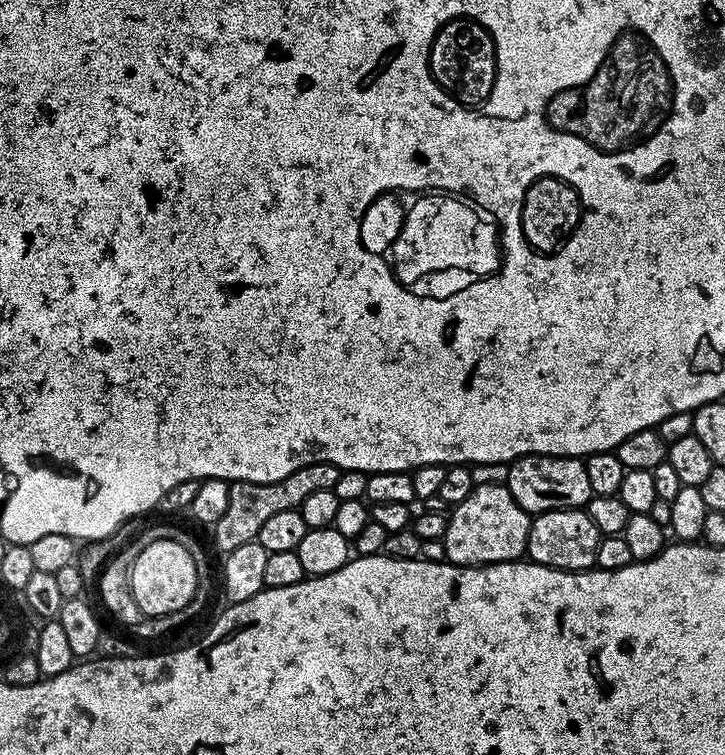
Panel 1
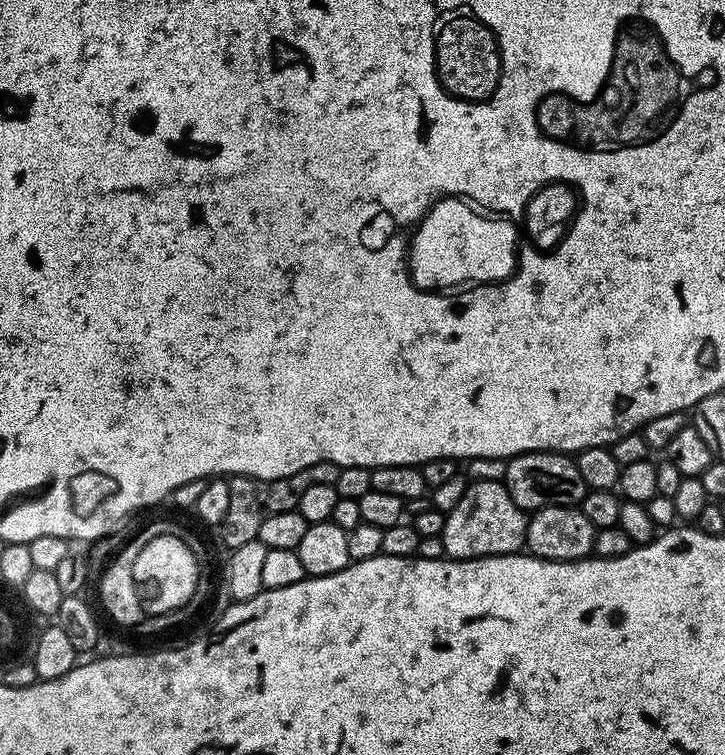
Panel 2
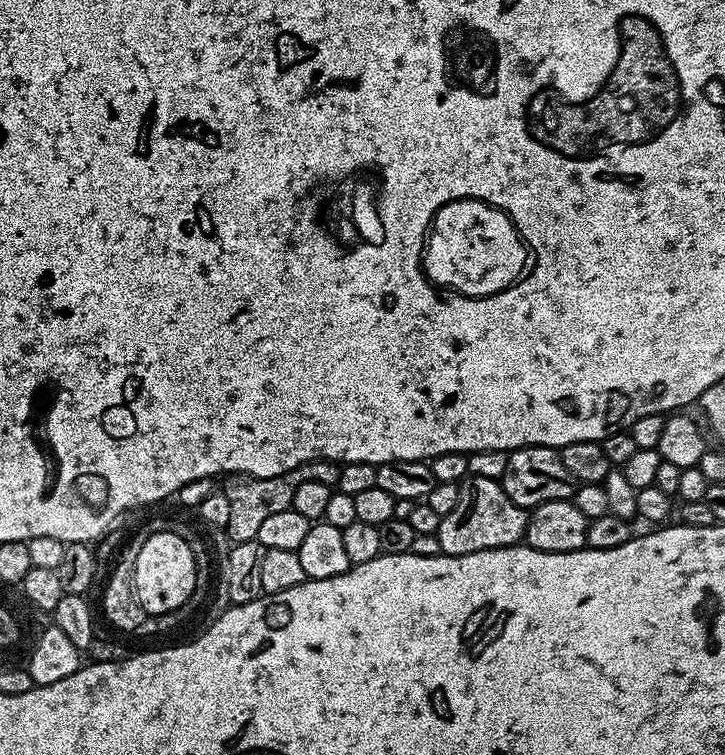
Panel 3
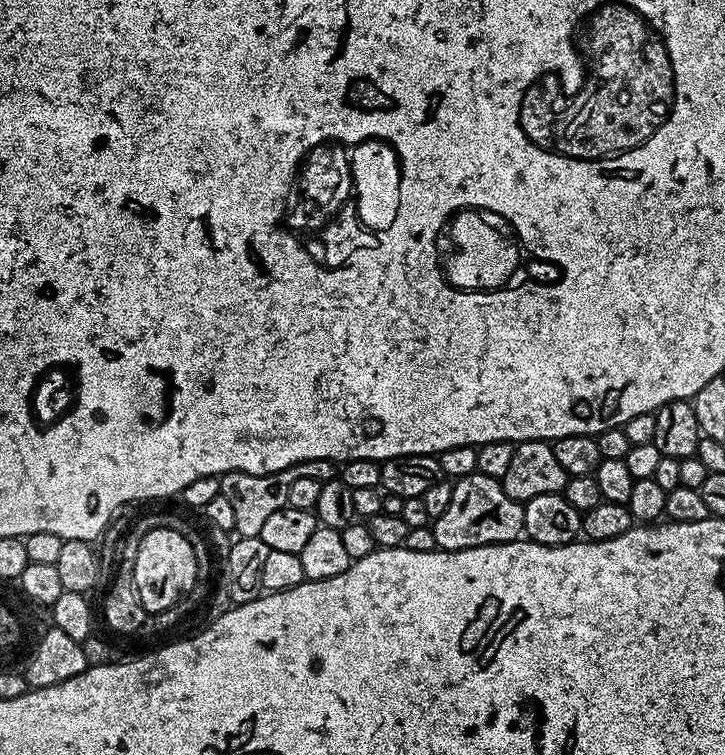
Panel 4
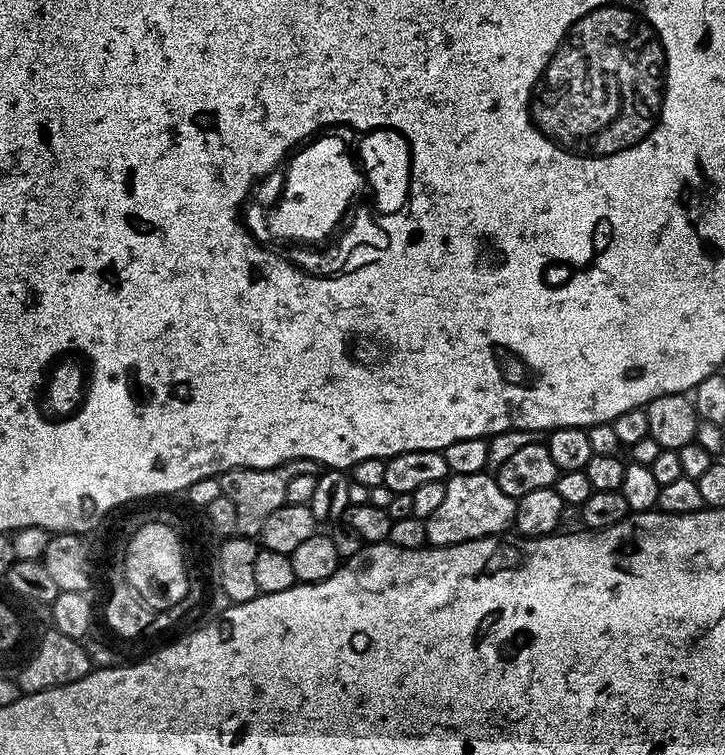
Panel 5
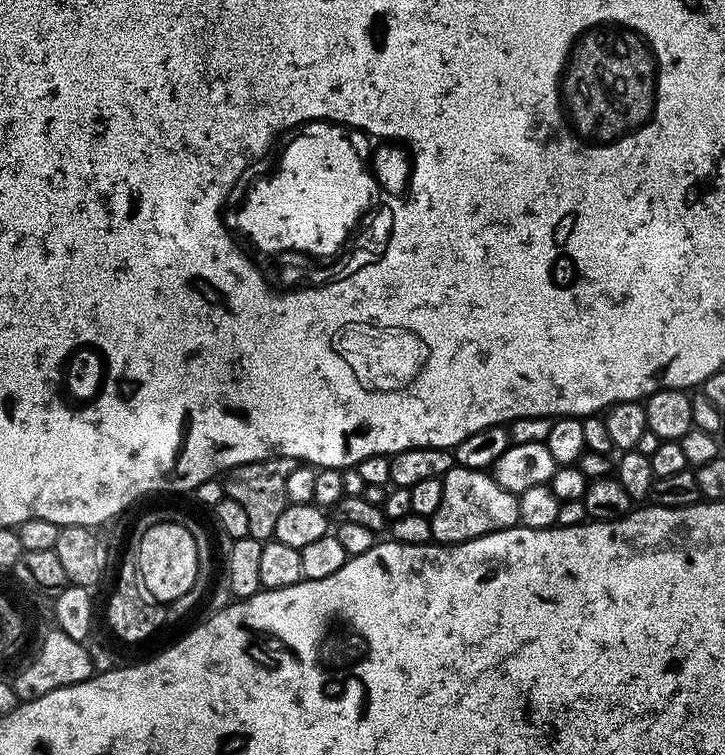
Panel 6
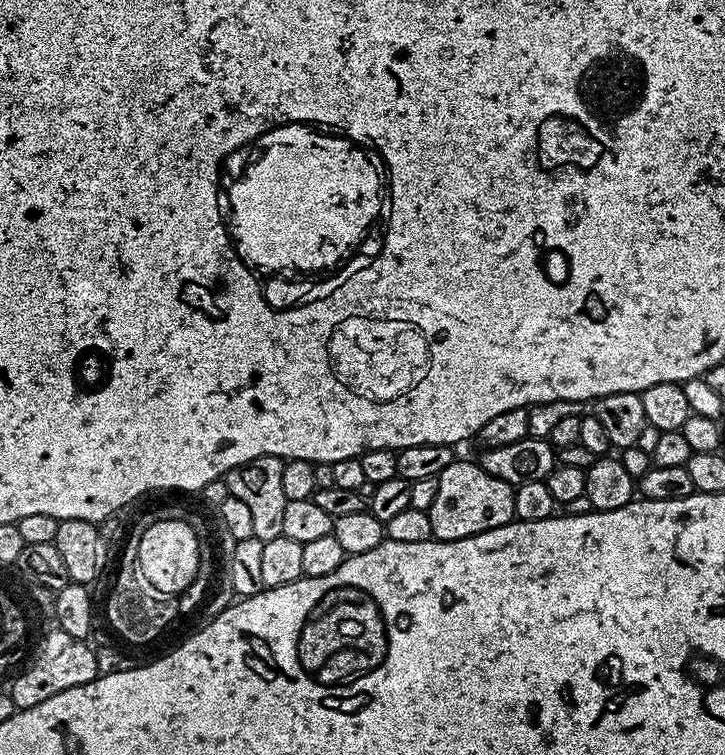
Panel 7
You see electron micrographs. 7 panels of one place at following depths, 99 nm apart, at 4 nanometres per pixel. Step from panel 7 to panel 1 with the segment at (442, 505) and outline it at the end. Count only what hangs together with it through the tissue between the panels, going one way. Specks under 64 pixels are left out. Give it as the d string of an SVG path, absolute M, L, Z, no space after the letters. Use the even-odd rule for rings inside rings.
M478 484L471 494L451 509L444 535L444 545L448 555L447 563L461 566L483 566L485 564L507 564L516 562L527 553L528 535L532 525L532 516L514 502L507 484Z

